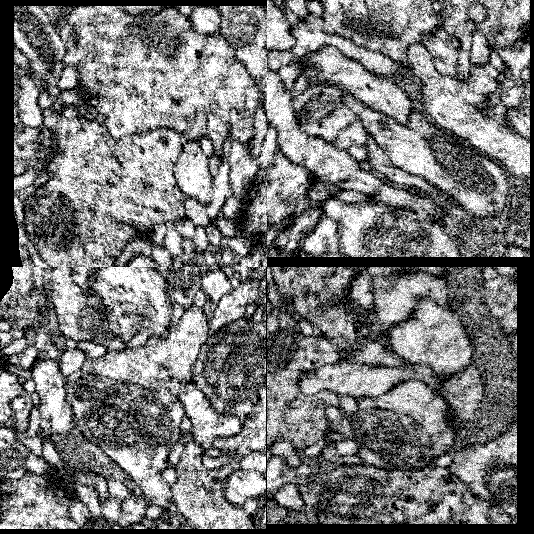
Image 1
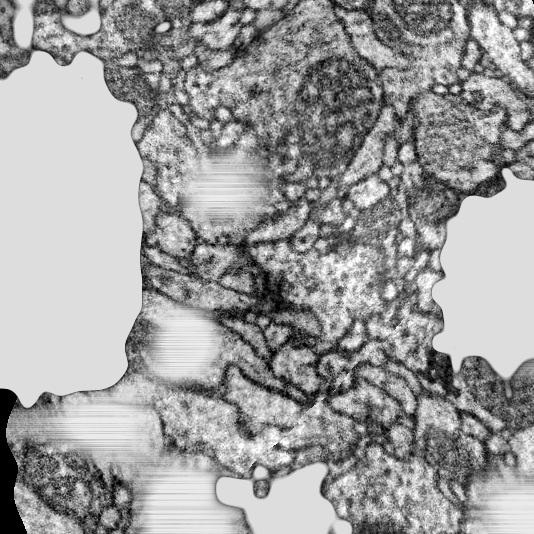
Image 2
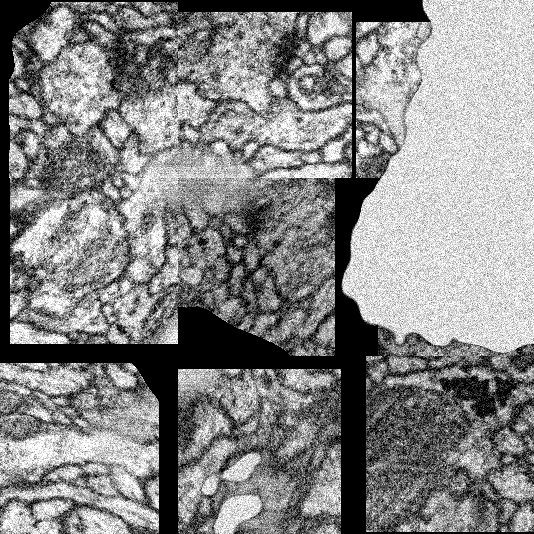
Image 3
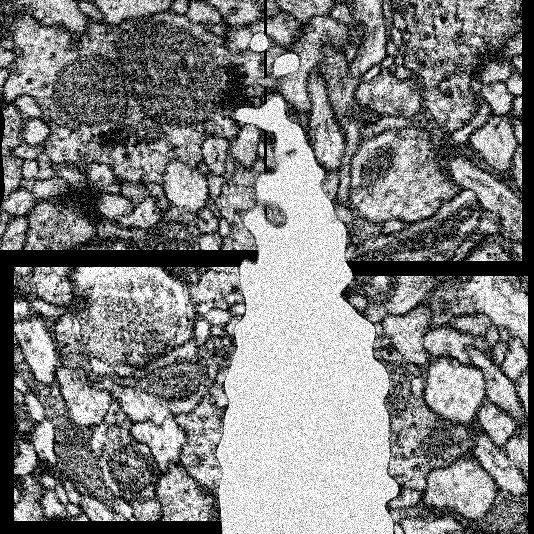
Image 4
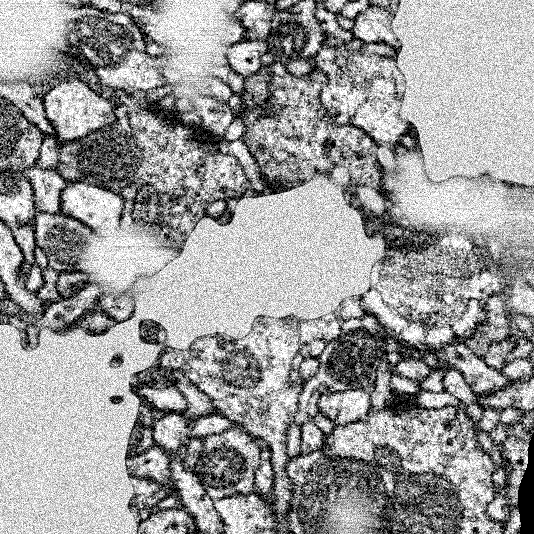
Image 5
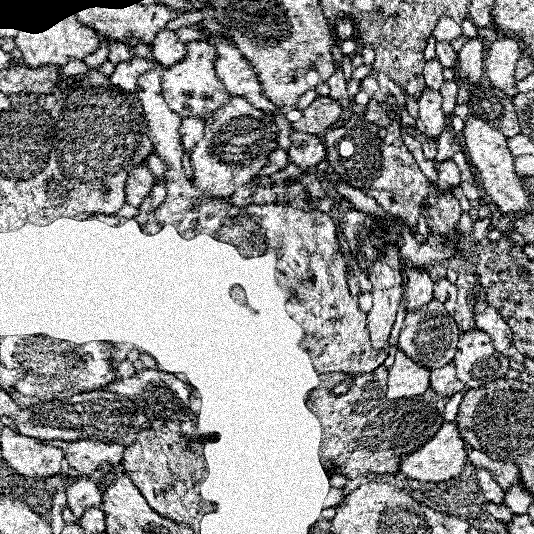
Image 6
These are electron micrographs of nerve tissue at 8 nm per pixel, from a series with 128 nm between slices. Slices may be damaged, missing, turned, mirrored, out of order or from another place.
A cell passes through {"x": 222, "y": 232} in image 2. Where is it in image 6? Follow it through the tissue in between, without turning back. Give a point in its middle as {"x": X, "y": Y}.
{"x": 342, "y": 427}

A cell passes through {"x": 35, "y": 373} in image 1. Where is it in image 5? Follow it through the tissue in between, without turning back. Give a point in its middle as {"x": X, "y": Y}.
{"x": 524, "y": 299}

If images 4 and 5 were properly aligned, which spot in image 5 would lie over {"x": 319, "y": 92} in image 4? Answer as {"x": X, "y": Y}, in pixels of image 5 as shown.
{"x": 196, "y": 503}

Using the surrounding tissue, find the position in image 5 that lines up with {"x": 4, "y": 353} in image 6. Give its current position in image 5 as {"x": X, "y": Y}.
{"x": 481, "y": 308}

